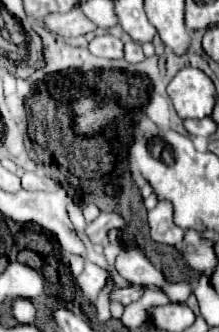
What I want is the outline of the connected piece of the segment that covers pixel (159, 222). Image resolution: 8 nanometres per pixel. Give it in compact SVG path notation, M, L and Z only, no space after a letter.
M159 201L153 211L149 211L151 239L165 245L179 245L185 231L173 223L173 205L169 201Z

